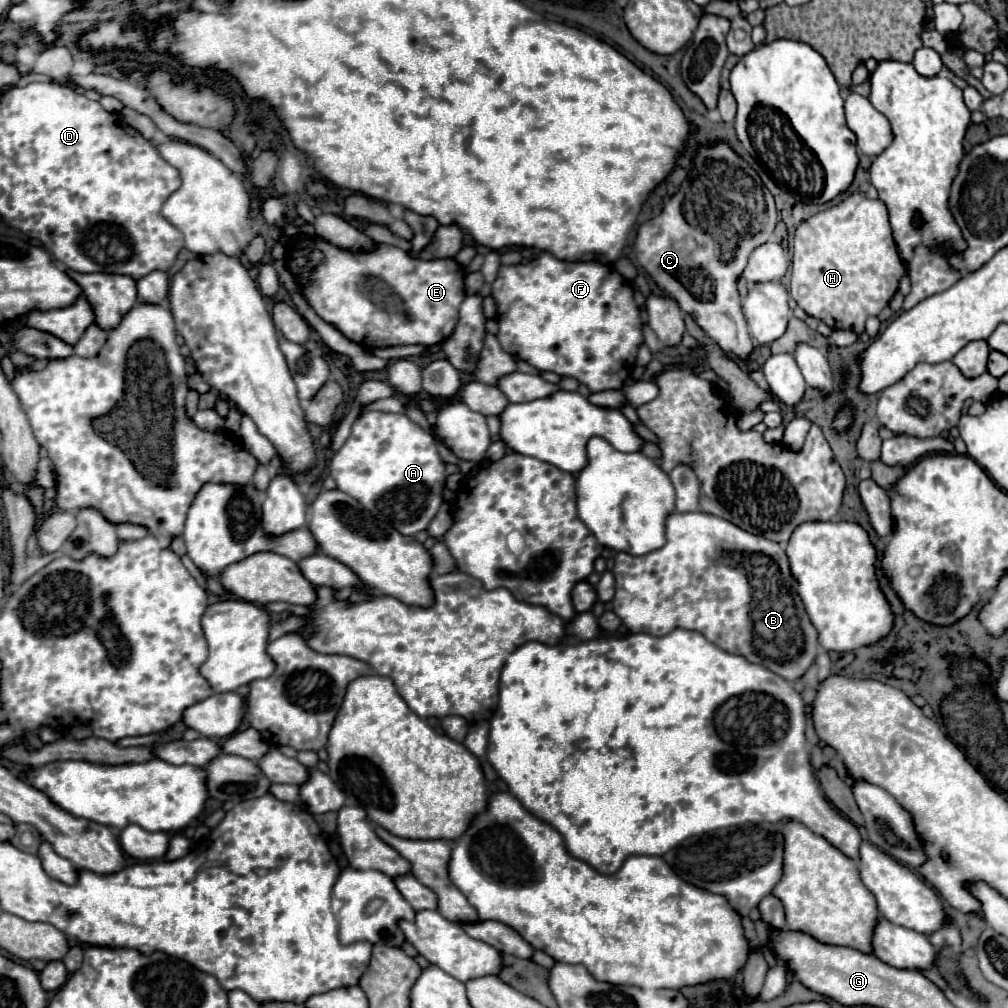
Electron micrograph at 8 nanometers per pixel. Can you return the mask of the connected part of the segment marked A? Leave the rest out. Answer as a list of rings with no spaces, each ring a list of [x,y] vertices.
[[[363,410],[351,426],[351,436],[333,456],[329,470],[341,492],[353,496],[377,520],[391,524],[405,536],[427,530],[443,502],[445,466],[437,452],[437,440],[405,414]]]

